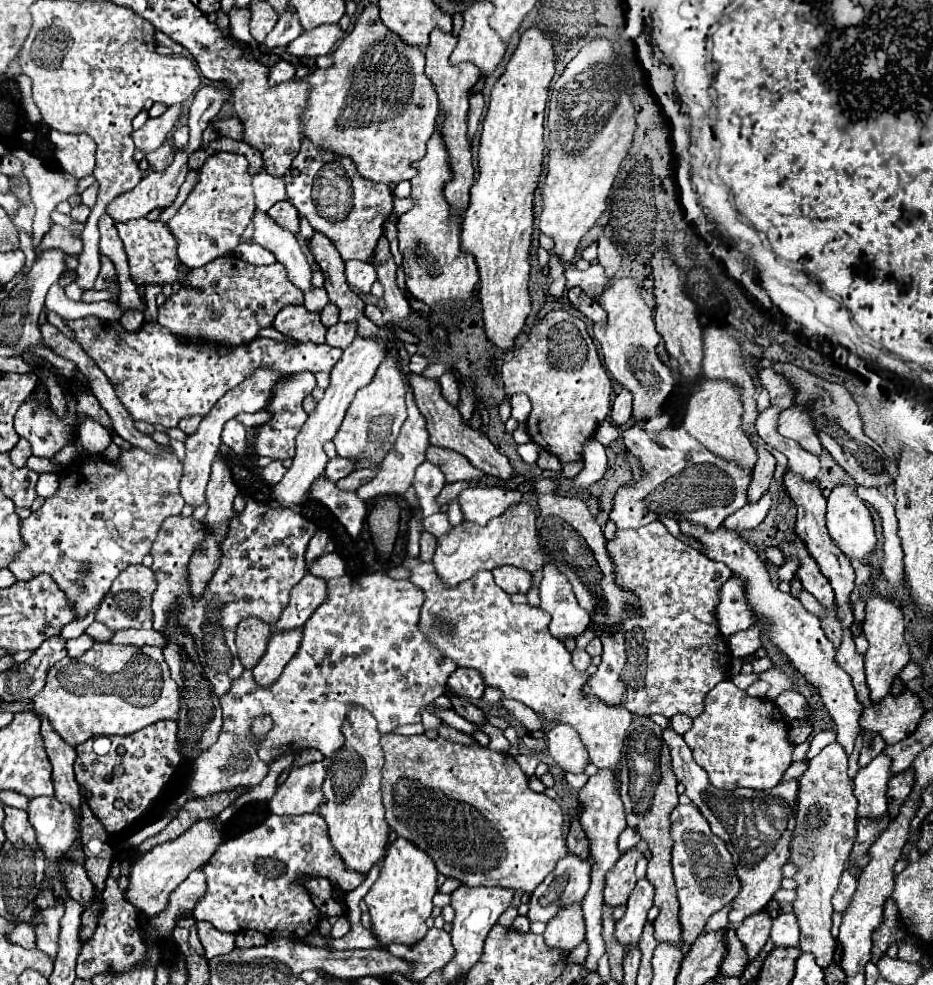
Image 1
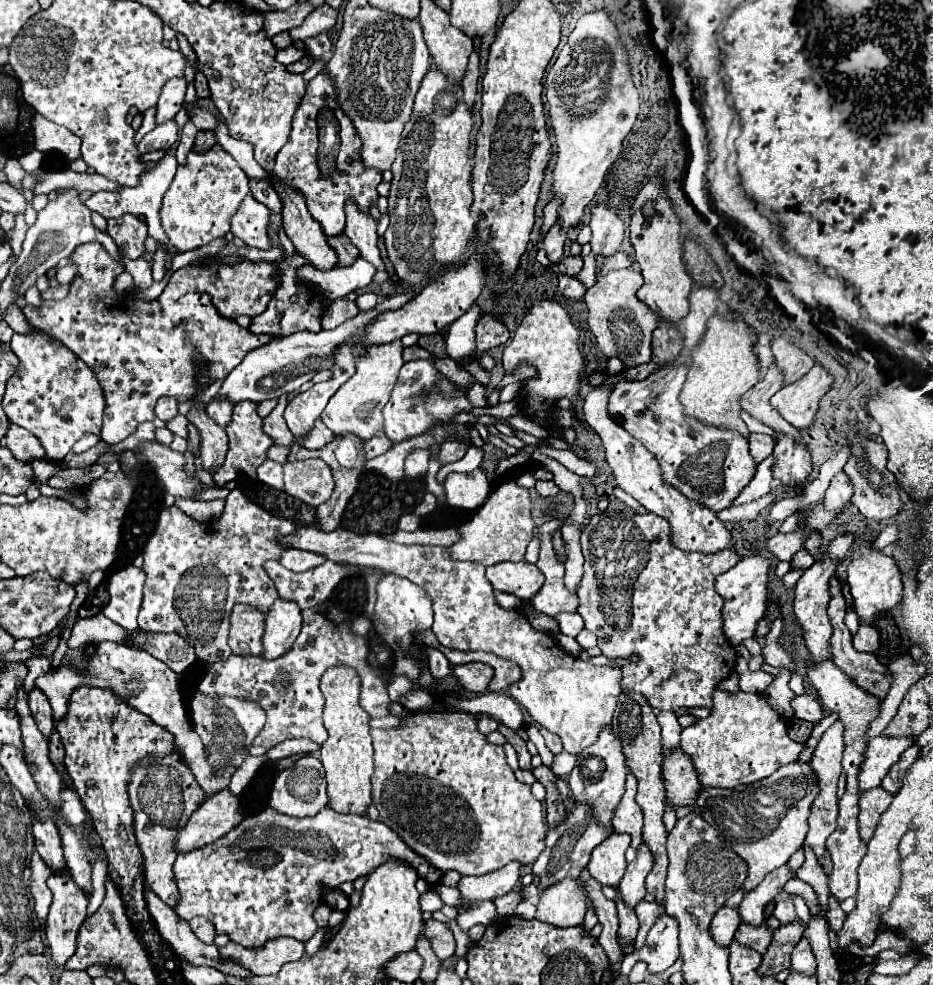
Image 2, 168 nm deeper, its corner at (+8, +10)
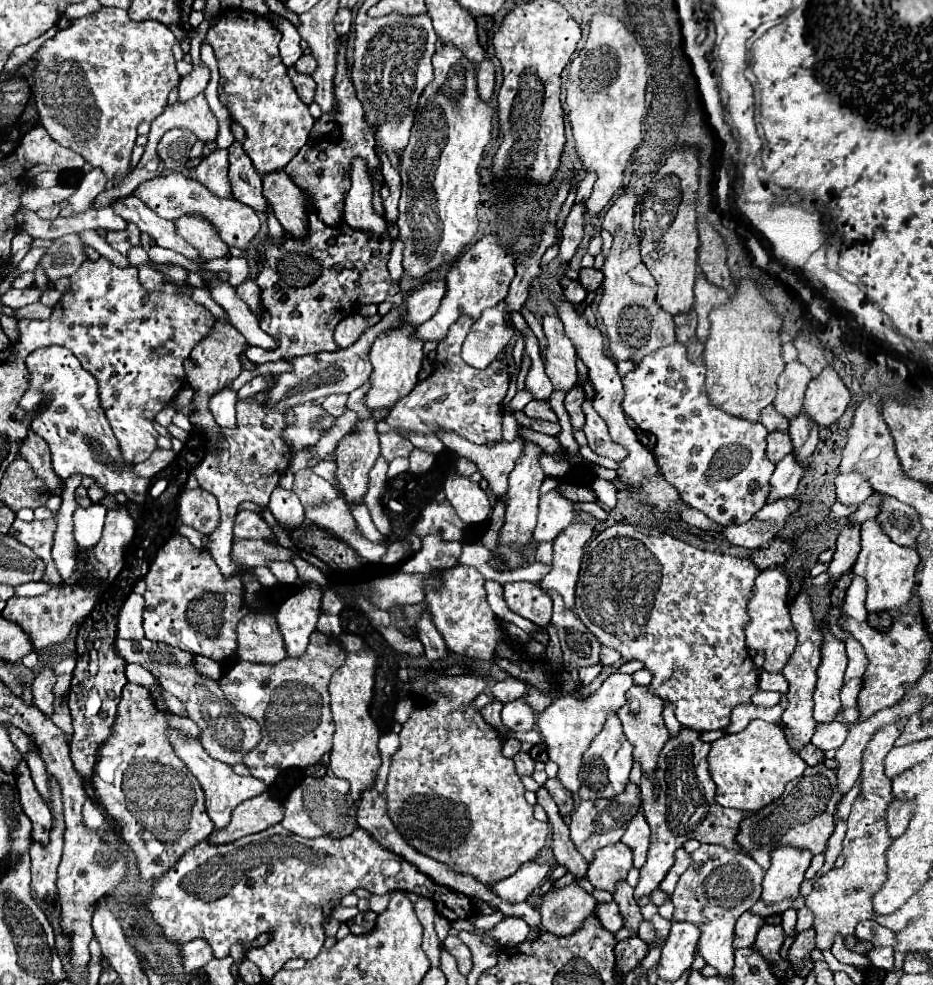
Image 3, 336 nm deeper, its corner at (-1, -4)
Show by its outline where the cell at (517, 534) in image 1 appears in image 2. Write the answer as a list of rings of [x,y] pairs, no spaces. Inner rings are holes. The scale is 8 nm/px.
[[[516,481],[500,483],[490,495],[490,501],[486,501],[486,505],[482,505],[466,523],[456,527],[460,539],[448,547],[450,559],[476,561],[486,567],[502,561],[524,561],[526,547],[534,537],[534,521],[530,517],[530,507],[532,503],[528,489],[518,487]]]

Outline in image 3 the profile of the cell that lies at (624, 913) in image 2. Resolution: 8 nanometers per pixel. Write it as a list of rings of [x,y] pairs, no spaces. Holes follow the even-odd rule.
[[[619,881],[617,883],[615,893],[613,893],[613,901],[619,905],[619,911],[625,917],[625,925],[631,927],[633,933],[637,933],[637,927],[643,921],[643,917],[639,915],[639,907],[635,903],[633,889],[627,885],[627,881]]]

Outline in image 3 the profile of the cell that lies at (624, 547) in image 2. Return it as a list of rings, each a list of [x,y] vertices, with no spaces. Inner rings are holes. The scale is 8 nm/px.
[[[613,525],[607,527],[603,533],[595,535],[585,549],[585,555],[581,559],[581,571],[579,571],[579,581],[575,587],[575,611],[579,619],[591,629],[591,633],[601,641],[601,645],[617,649],[623,659],[633,661],[639,659],[645,663],[645,669],[653,673],[651,681],[651,691],[659,695],[665,701],[671,701],[675,705],[675,717],[683,727],[691,727],[695,731],[717,731],[717,729],[727,729],[731,723],[731,711],[737,705],[749,705],[751,697],[759,691],[759,679],[757,679],[757,667],[745,647],[745,627],[747,627],[747,605],[755,593],[755,577],[757,577],[757,567],[749,559],[739,559],[731,555],[721,555],[721,553],[709,553],[701,551],[697,547],[691,547],[667,533],[661,533],[657,529],[649,527],[639,527],[639,525]]]

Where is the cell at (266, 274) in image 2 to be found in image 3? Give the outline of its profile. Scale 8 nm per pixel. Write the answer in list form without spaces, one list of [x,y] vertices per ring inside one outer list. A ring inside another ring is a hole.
[[[245,281],[245,283],[241,283],[239,287],[237,287],[237,291],[239,291],[239,297],[251,307],[251,311],[259,317],[261,315],[261,299],[259,299],[259,287],[257,287],[257,283],[255,281]]]

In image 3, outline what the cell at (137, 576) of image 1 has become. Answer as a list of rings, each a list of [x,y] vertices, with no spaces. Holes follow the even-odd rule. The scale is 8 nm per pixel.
[[[133,593],[129,599],[123,603],[123,609],[119,613],[119,625],[117,625],[117,635],[121,639],[143,639],[143,597]]]

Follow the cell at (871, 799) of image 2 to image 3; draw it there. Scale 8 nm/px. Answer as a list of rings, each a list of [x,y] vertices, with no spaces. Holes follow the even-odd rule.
[[[895,799],[889,809],[887,809],[887,827],[889,827],[889,835],[891,837],[899,837],[903,835],[903,831],[907,829],[911,815],[915,813],[915,803],[913,801],[899,801]]]

